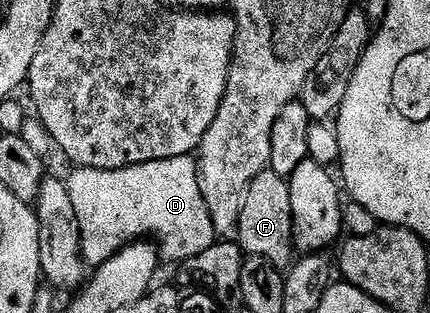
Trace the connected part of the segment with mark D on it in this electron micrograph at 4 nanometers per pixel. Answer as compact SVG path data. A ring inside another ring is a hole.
M191 155L166 158L158 162L142 162L118 170L77 167L72 171L76 172L66 176L66 183L70 202L74 202L74 214L80 231L80 255L84 257L85 265L105 264L123 248L143 241L143 236L153 236L157 240L155 243L161 261L183 262L202 254L211 244L217 243L218 233L210 222L210 212L206 210L206 202L198 186L200 169Z

